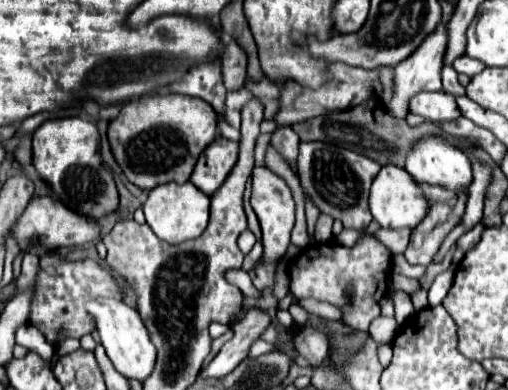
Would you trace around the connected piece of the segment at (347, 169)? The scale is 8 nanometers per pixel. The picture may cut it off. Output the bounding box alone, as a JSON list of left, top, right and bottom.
[297,142,381,232]

